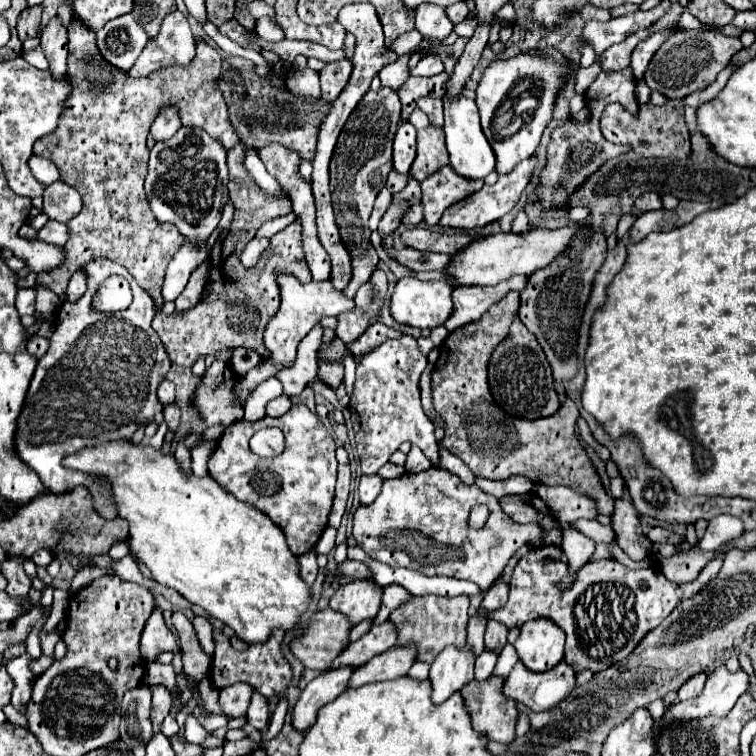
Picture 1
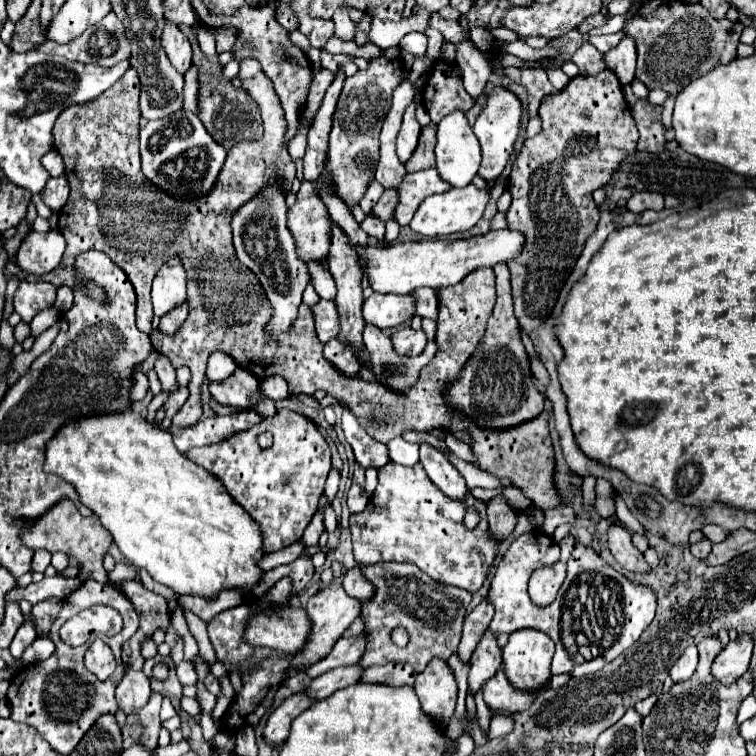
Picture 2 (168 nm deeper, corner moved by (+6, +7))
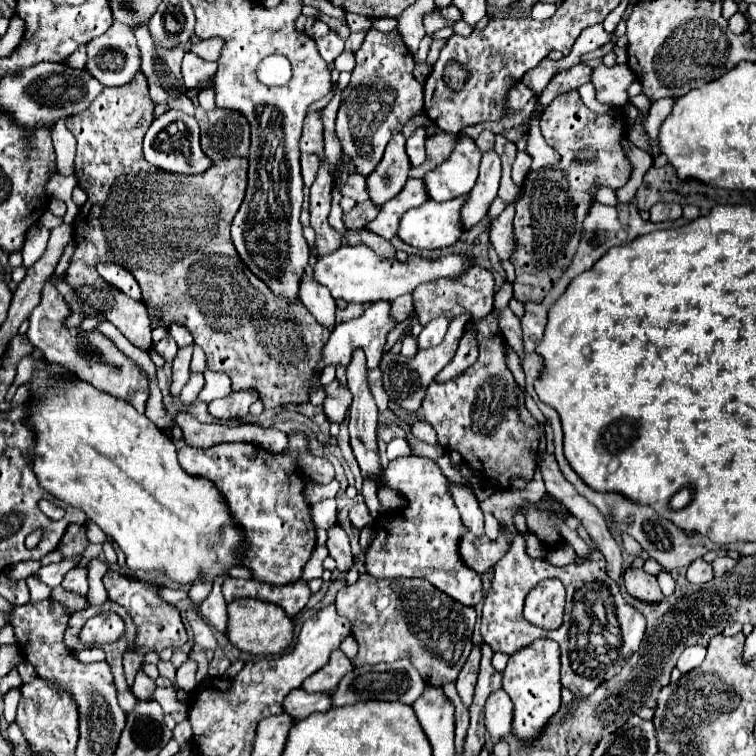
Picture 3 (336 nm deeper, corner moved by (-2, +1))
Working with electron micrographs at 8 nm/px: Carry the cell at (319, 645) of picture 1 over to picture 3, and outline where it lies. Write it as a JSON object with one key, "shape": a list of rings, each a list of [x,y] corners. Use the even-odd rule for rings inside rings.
{"shape":[[[234,600],[232,604],[228,604],[228,636],[230,642],[242,652],[254,656],[280,654],[294,640],[294,622],[276,604],[260,600]]]}

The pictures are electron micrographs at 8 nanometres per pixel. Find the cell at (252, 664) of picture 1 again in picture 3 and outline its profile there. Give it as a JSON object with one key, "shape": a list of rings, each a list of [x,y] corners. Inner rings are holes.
{"shape":[[[216,580],[216,584],[212,584],[210,596],[200,604],[200,616],[208,624],[212,624],[222,636],[228,636],[228,612],[226,612],[226,602],[222,598],[220,586],[222,580]]]}

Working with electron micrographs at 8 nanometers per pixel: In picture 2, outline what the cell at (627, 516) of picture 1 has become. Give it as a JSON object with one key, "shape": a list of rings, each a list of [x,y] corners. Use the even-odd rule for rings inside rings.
{"shape":[[[610,526],[608,530],[608,548],[612,552],[612,556],[616,558],[616,562],[630,570],[630,572],[640,572],[646,574],[650,570],[650,566],[644,562],[642,552],[638,552],[632,542],[630,542],[630,532],[622,526]]]}

